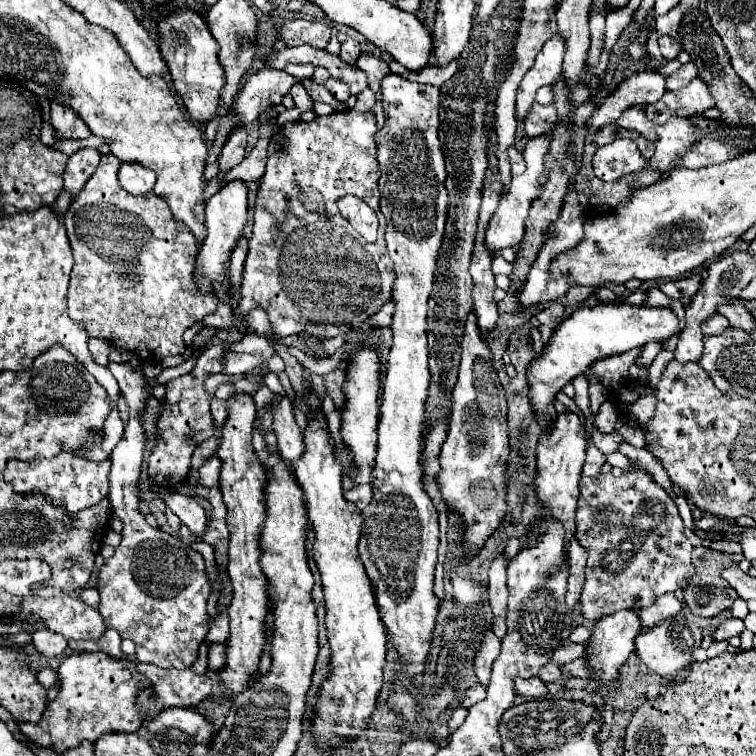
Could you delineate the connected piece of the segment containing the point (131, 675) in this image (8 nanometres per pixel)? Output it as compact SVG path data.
M72 653L66 657L58 669L60 679L60 691L54 701L46 703L46 709L42 713L42 721L38 725L34 723L20 723L20 731L26 739L30 739L36 747L50 747L56 751L72 749L74 745L80 745L84 739L96 741L100 735L106 733L134 733L142 725L142 717L134 707L136 695L140 689L148 685L148 679L136 671L136 665L128 661L126 657L114 659L106 653Z

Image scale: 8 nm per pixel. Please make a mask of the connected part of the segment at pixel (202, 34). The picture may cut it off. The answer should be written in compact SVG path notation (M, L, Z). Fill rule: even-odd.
M174 9L158 21L160 53L174 79L174 89L182 97L194 121L208 121L216 115L220 105L220 89L226 83L224 69L218 59L218 43L212 37L206 21L192 9Z

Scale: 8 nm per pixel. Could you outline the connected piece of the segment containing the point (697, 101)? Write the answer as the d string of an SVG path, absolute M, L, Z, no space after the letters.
M694 79L688 87L678 91L666 91L664 97L646 107L646 113L656 123L666 123L670 115L700 115L714 107L714 97L708 83Z

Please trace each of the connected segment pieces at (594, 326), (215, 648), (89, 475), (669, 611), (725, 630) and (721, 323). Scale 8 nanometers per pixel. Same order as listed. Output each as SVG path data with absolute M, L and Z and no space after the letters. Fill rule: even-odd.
M596 305L596 307L578 307L568 319L564 319L556 331L552 333L546 349L542 351L542 355L538 359L534 359L528 367L528 383L530 383L530 399L532 399L532 405L534 405L534 411L536 415L540 417L540 425L546 427L552 417L556 415L554 413L554 399L556 399L556 393L568 383L572 381L576 375L582 375L594 361L598 359L604 359L604 357L612 357L612 355L620 355L620 353L626 353L628 349L636 349L636 347L644 347L646 343L664 343L668 341L672 335L678 335L680 333L680 321L678 317L674 315L672 309L658 309L658 307L632 307L632 305Z
M214 643L208 649L208 669L219 671L226 663L226 643Z
M102 437L94 441L94 445L86 445L82 453L60 453L52 459L34 459L34 461L16 461L12 459L2 477L6 483L12 485L12 489L20 495L32 495L40 493L44 495L52 505L66 509L68 517L74 519L78 511L88 509L102 499L108 497L110 491L110 459L102 451Z
M666 593L666 595L658 597L658 601L654 601L654 605L640 609L644 629L650 629L650 627L654 627L654 625L660 623L660 621L678 615L680 609L682 609L682 605L684 605L684 603L678 601L678 597L676 597L674 593Z
M730 617L728 621L724 621L724 623L714 631L712 637L718 639L718 641L724 641L724 639L730 639L730 637L734 637L734 635L740 635L742 631L744 631L744 621Z
M716 313L710 321L706 321L706 325L702 325L704 335L722 335L726 333L726 329L730 329L730 323L720 313Z

